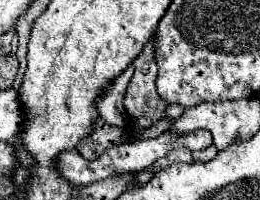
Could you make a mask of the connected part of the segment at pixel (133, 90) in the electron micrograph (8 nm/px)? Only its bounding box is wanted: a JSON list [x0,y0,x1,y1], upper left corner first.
[123,42,169,132]

